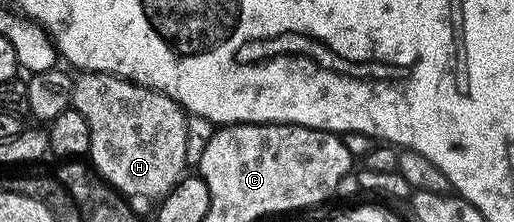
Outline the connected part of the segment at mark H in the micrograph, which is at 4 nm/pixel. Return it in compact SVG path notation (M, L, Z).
M83 73L73 79L70 106L88 120L90 133L89 165L97 170L108 185L114 187L127 199L165 198L168 191L187 173L186 149L188 148L188 132L186 131L187 113L172 101L167 94L159 90L149 90L146 86L138 86L126 78L117 78L115 74Z

